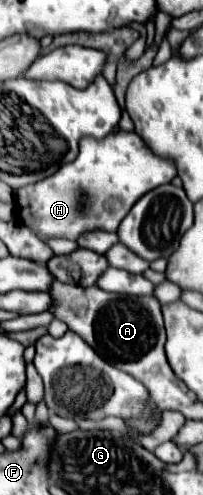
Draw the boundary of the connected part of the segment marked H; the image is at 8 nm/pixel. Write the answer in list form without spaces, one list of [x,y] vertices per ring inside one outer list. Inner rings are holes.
[[[115,131],[115,133],[109,133],[103,141],[95,141],[93,137],[83,137],[83,141],[79,141],[79,155],[75,161],[63,165],[51,177],[45,177],[43,181],[37,181],[37,183],[27,185],[17,191],[19,219],[21,219],[21,209],[25,207],[31,215],[31,219],[21,219],[21,221],[41,241],[49,241],[49,239],[77,241],[81,235],[85,235],[89,231],[97,231],[97,229],[117,231],[119,223],[129,213],[131,205],[135,205],[135,201],[139,197],[143,197],[143,193],[147,193],[147,189],[155,189],[155,185],[163,185],[163,183],[171,181],[175,175],[177,175],[175,163],[171,159],[155,155],[137,133]]]

